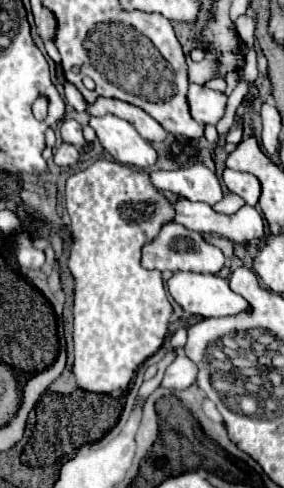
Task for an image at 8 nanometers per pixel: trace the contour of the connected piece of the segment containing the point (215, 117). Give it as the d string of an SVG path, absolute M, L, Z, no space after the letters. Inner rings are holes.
M191 83L189 85L189 107L191 107L191 115L197 123L211 123L217 125L217 121L223 117L225 113L225 105L227 105L227 95L215 89L209 89L205 85L197 85Z

